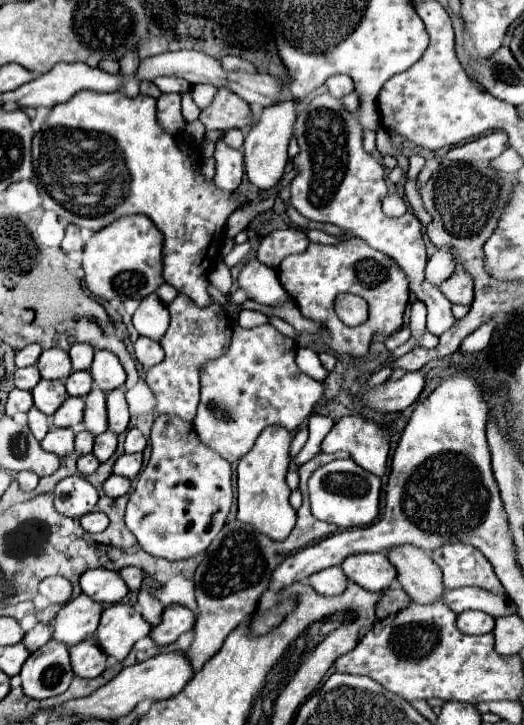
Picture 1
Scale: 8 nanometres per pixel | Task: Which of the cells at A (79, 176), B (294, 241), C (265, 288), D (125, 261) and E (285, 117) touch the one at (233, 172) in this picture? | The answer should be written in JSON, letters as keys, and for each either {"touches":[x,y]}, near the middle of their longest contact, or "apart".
{"A":{"touches":[221,188]},"B":"apart","C":"apart","D":"apart","E":{"touches":[243,160]}}

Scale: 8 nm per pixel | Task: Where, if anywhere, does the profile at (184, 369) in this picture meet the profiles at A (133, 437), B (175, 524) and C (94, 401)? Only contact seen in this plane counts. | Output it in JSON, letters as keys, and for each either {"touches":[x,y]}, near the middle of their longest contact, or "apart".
{"A":"apart","B":{"touches":[176,415]},"C":"apart"}

